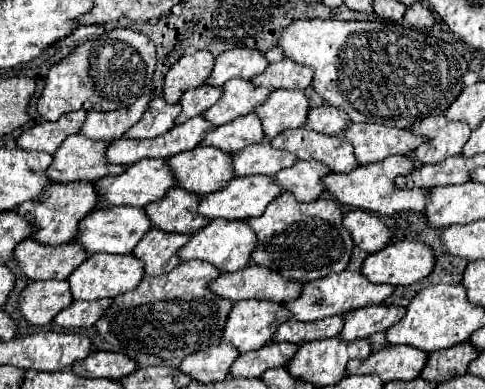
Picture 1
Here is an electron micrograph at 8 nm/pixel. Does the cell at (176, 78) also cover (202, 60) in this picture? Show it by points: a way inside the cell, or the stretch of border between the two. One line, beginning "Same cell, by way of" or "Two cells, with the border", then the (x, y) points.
Same cell, by way of (188, 69)

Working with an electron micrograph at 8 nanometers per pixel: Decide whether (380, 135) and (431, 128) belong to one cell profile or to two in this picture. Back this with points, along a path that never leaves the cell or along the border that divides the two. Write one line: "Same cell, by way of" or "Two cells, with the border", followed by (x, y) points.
Two cells, with the border (408, 129), (409, 132), (412, 132), (413, 134), (424, 136), (424, 142), (418, 148), (415, 148), (415, 151), (412, 153), (411, 156)

